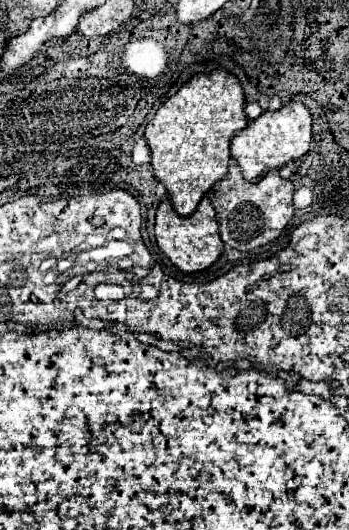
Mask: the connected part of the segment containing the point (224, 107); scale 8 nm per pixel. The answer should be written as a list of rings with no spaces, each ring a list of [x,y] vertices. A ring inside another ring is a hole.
[[[214,70],[210,74],[198,74],[190,82],[186,82],[176,96],[172,96],[166,104],[162,104],[154,116],[152,122],[148,122],[144,130],[146,144],[150,148],[152,156],[152,168],[154,176],[164,184],[170,204],[180,216],[190,216],[202,196],[226,176],[228,164],[230,164],[230,140],[236,132],[244,130],[248,124],[248,118],[244,114],[244,92],[236,76],[228,74],[226,70]]]

